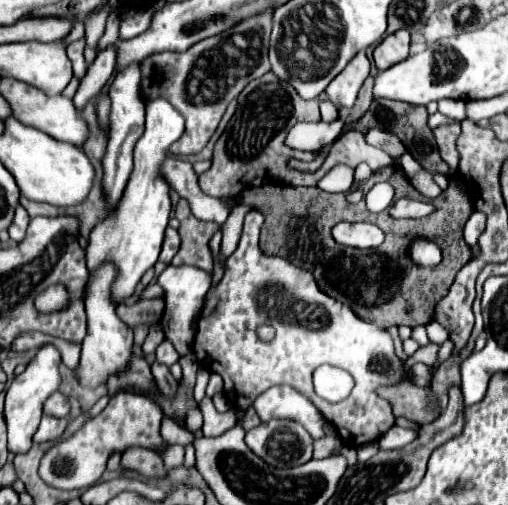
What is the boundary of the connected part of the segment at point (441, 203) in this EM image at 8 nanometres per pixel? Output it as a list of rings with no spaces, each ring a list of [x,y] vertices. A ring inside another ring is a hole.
[[[398,166],[384,168],[376,172],[368,184],[364,184],[364,190],[370,190],[372,184],[376,182],[390,182],[396,188],[396,198],[414,198],[422,202],[434,204],[434,212],[428,216],[430,222],[422,220],[396,220],[388,212],[372,214],[366,208],[366,202],[352,204],[346,200],[346,194],[330,194],[320,190],[318,186],[312,188],[280,188],[278,184],[264,184],[258,188],[248,188],[244,190],[242,202],[258,208],[266,222],[262,226],[260,234],[260,248],[266,256],[280,256],[288,260],[290,264],[308,270],[314,274],[318,286],[322,292],[332,296],[334,300],[340,300],[342,304],[350,306],[362,320],[372,322],[382,328],[390,326],[400,326],[406,324],[410,328],[428,324],[434,320],[434,308],[436,302],[440,302],[440,294],[448,294],[448,288],[454,282],[454,276],[458,270],[472,260],[472,250],[466,244],[462,232],[464,224],[474,212],[472,200],[464,188],[462,182],[450,180],[448,188],[438,196],[438,198],[424,198],[412,184],[410,180],[402,174]],[[348,220],[348,222],[372,222],[378,228],[384,230],[386,240],[380,244],[380,248],[372,250],[358,250],[358,248],[346,248],[334,242],[330,230],[334,224]],[[412,228],[412,230],[408,230]],[[418,236],[434,240],[442,248],[442,262],[440,266],[434,268],[420,268],[408,258],[408,246],[410,240]],[[432,294],[432,300],[430,300]],[[412,306],[412,314],[408,308]]]

